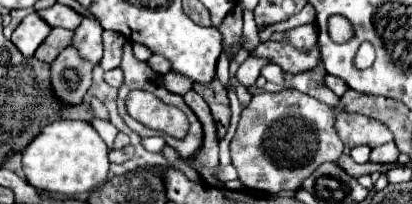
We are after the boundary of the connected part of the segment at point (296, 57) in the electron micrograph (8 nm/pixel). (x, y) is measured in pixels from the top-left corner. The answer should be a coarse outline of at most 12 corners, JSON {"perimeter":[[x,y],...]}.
{"perimeter":[[264,41],[252,55],[294,75],[316,69],[318,45],[302,51],[290,41]]}

